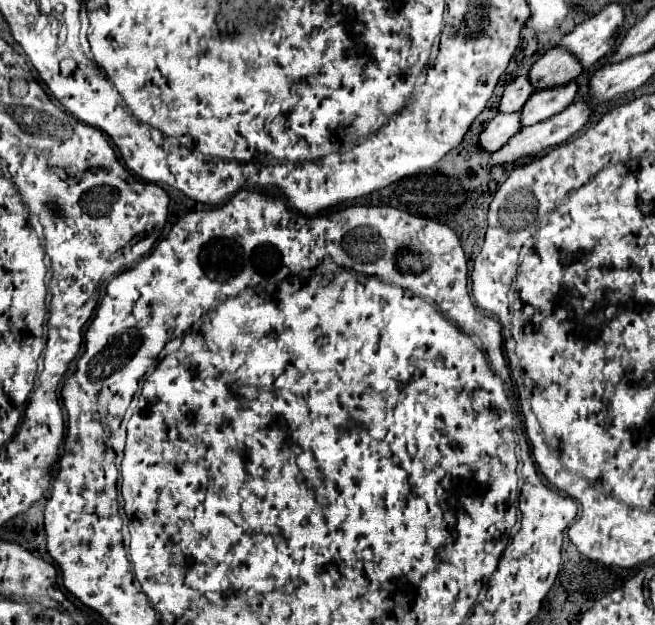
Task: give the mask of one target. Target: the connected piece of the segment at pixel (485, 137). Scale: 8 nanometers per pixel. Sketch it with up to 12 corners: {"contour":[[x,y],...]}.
{"contour":[[496,114],[480,146],[500,150],[524,126],[520,114]]}

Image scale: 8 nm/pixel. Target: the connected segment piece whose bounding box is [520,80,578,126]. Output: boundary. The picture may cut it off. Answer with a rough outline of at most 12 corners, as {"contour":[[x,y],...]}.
{"contour":[[578,82],[538,90],[522,108],[522,124],[542,122],[578,94]]}

